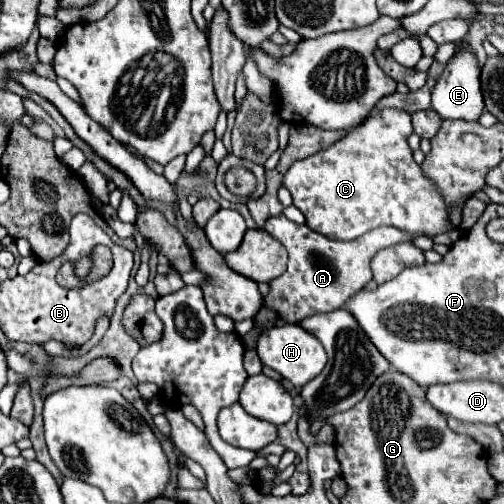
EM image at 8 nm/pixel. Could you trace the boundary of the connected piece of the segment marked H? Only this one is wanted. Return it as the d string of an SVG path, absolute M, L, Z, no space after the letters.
M282 325L264 331L258 339L256 351L264 365L278 371L284 379L292 381L296 389L302 389L308 381L318 377L326 365L326 351L322 349L322 343L314 339L308 331L304 331L300 325Z

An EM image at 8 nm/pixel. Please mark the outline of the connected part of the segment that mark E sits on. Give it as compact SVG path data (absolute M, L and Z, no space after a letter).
M458 43L454 55L446 63L436 87L432 89L432 107L442 119L464 119L464 121L478 121L480 113L484 111L482 91L480 91L480 65L476 53L470 49L468 43Z

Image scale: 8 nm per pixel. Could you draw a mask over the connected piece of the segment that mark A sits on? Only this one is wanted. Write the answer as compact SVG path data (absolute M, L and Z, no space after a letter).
M284 215L266 221L266 231L286 247L288 269L278 279L270 281L270 293L264 297L264 305L278 311L278 315L288 323L298 323L304 317L344 307L344 303L372 279L370 259L380 249L420 237L404 231L392 231L392 227L378 227L354 241L334 241L312 231L308 225L288 221Z

